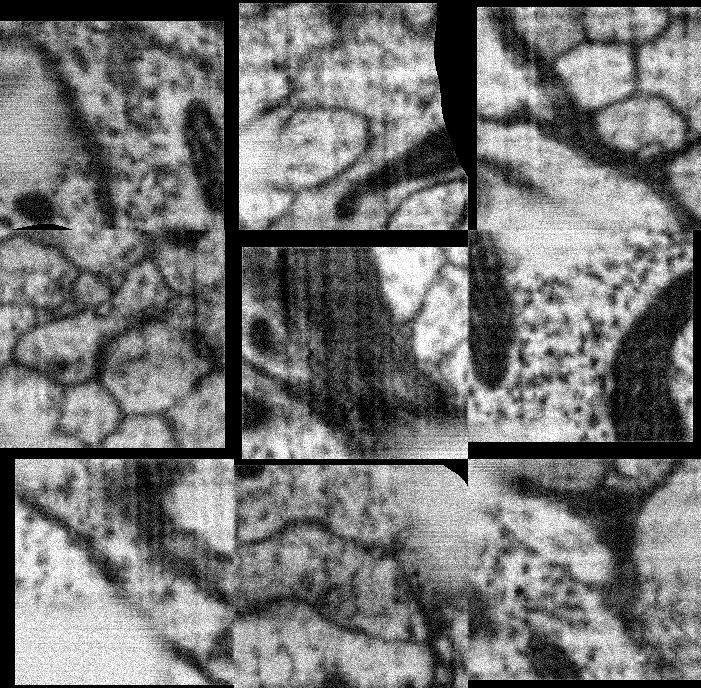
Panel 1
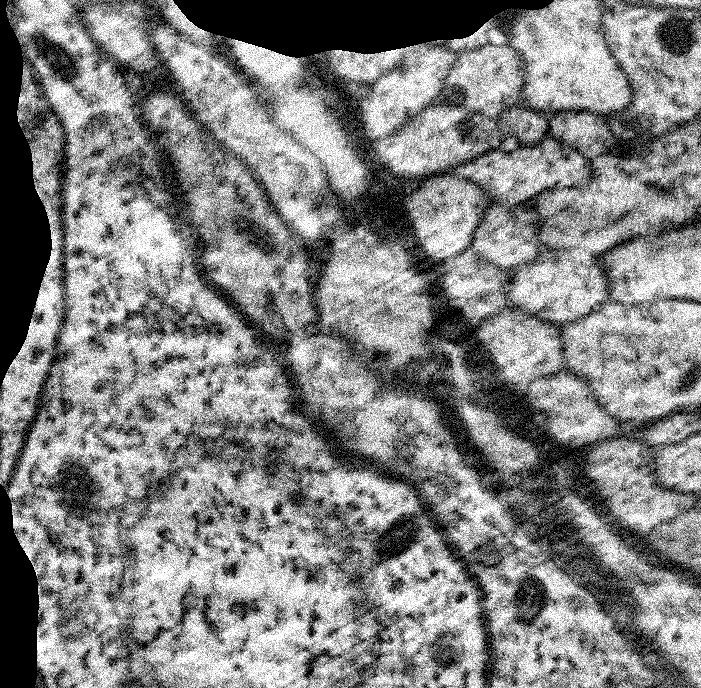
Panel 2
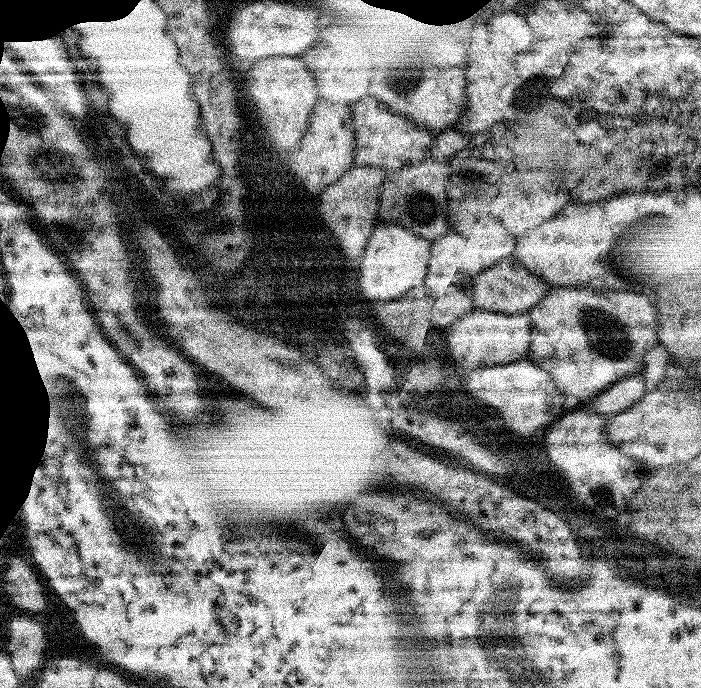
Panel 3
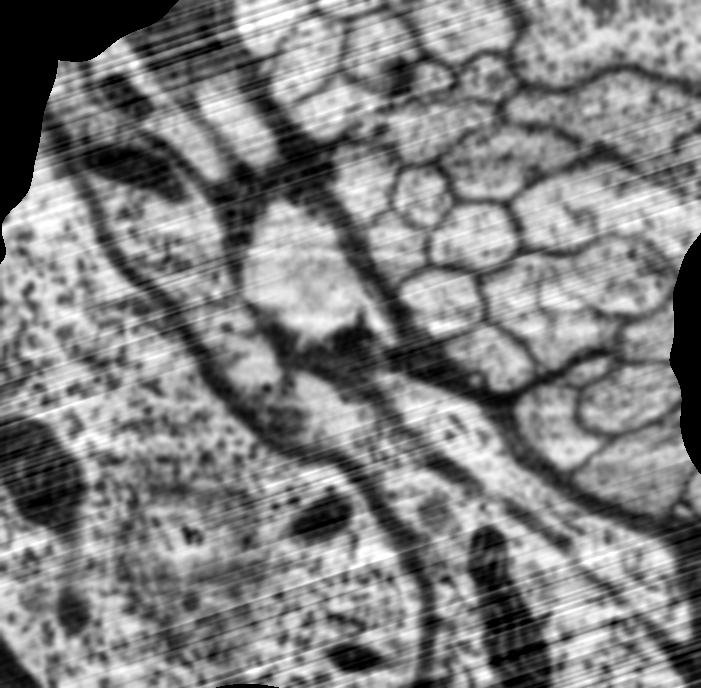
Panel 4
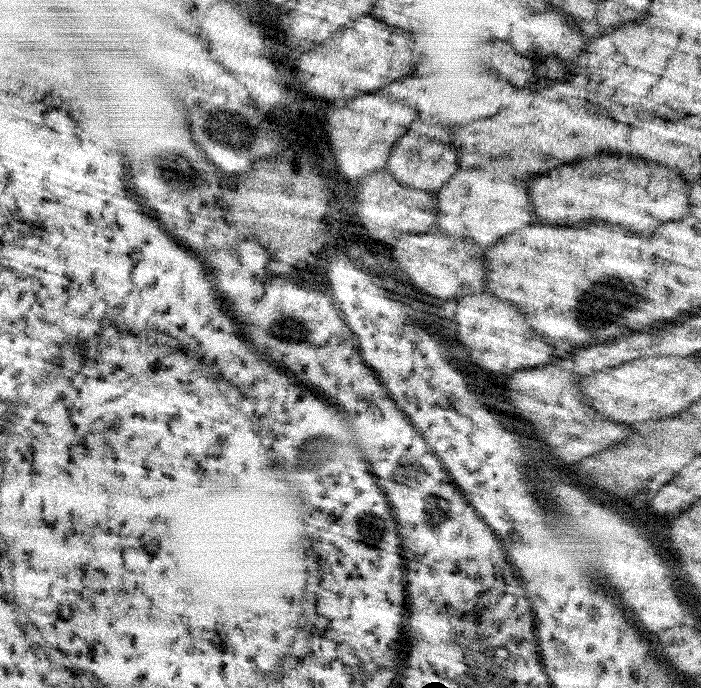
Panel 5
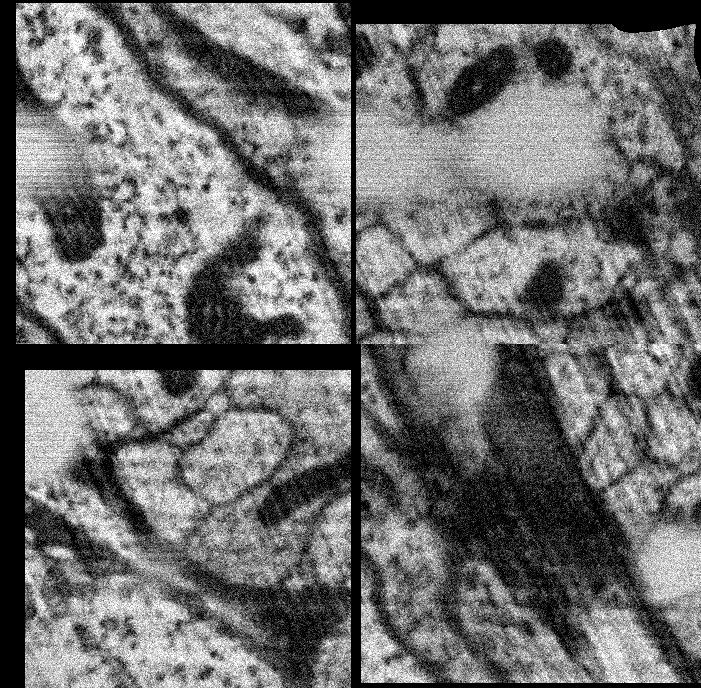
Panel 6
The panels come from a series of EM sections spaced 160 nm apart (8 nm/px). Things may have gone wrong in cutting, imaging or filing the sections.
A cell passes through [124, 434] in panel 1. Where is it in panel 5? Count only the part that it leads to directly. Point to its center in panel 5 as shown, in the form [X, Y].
[479, 206]

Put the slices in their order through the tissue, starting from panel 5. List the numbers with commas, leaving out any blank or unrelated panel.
5, 2, 4, 1, 6, 3

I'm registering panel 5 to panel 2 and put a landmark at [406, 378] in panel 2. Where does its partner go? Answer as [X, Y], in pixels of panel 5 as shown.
[312, 307]

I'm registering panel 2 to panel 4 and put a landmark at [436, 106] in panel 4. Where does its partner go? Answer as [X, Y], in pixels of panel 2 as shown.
[515, 161]

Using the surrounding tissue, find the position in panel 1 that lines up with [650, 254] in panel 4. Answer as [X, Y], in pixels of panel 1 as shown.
[339, 687]

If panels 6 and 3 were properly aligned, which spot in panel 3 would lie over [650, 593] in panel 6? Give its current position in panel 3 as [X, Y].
[381, 285]

